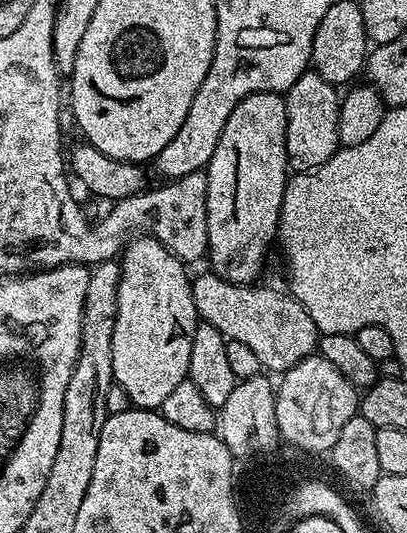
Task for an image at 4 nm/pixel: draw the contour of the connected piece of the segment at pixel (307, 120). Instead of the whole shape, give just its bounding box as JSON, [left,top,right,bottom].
[285,69,341,173]

